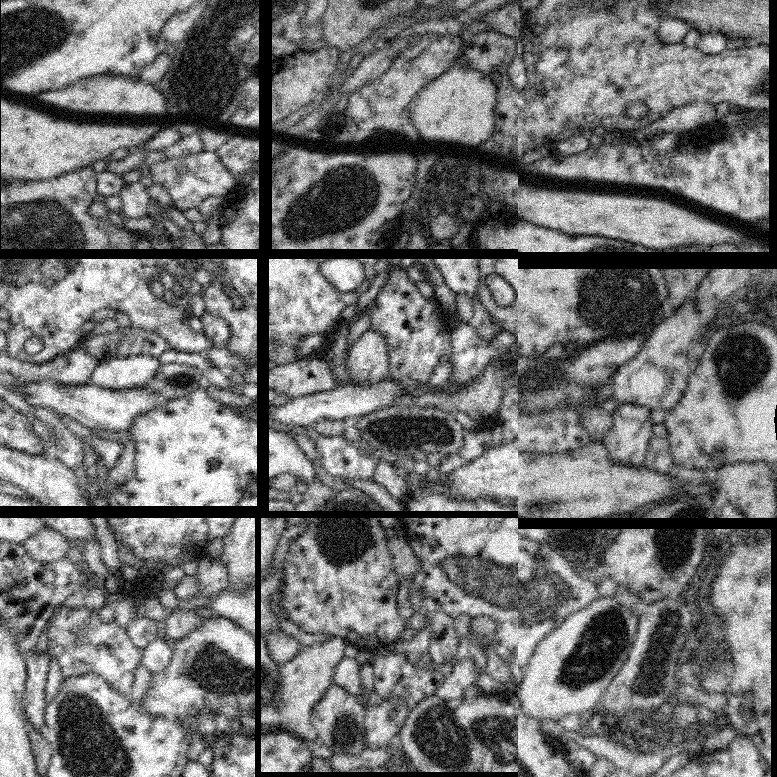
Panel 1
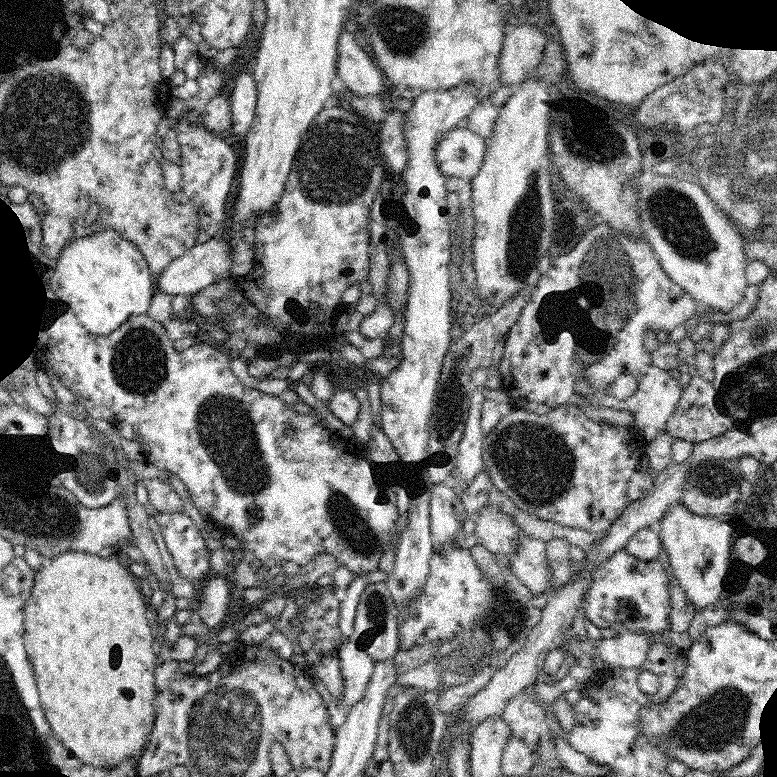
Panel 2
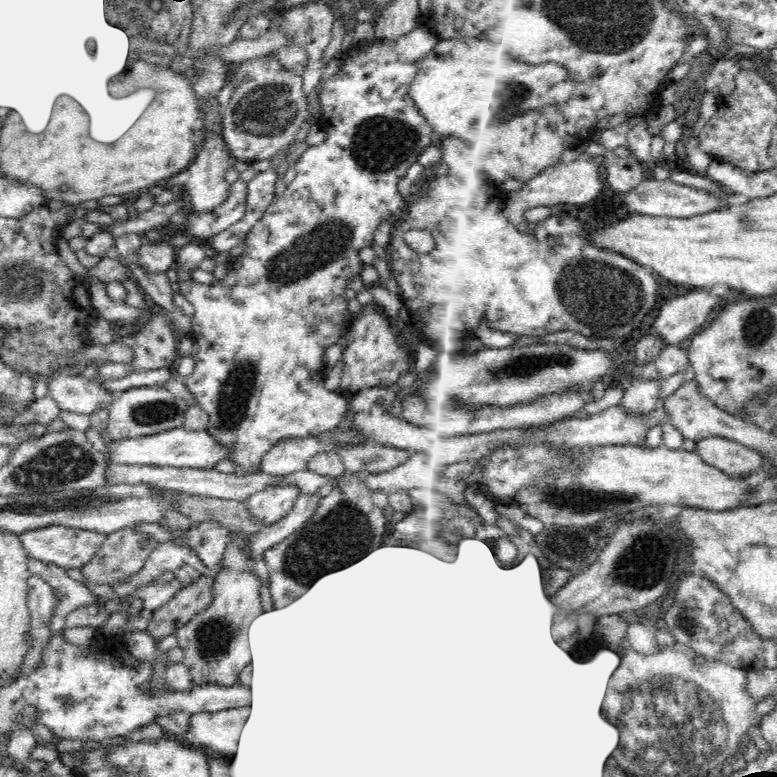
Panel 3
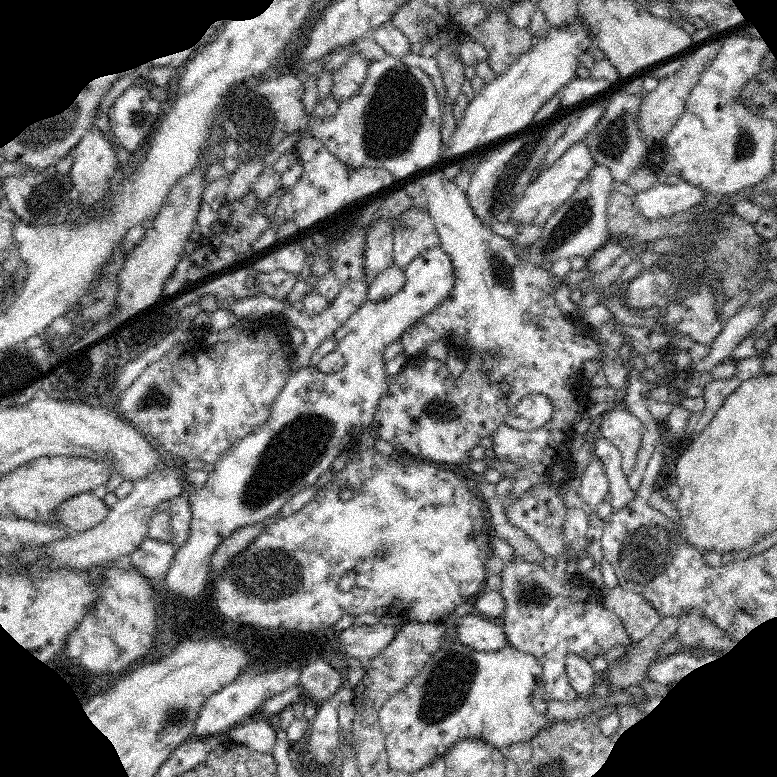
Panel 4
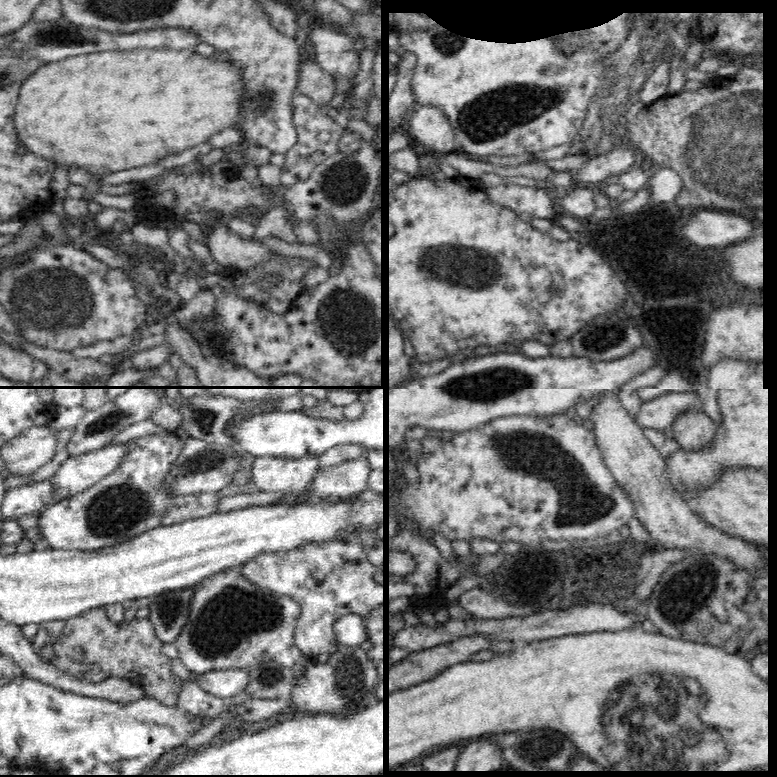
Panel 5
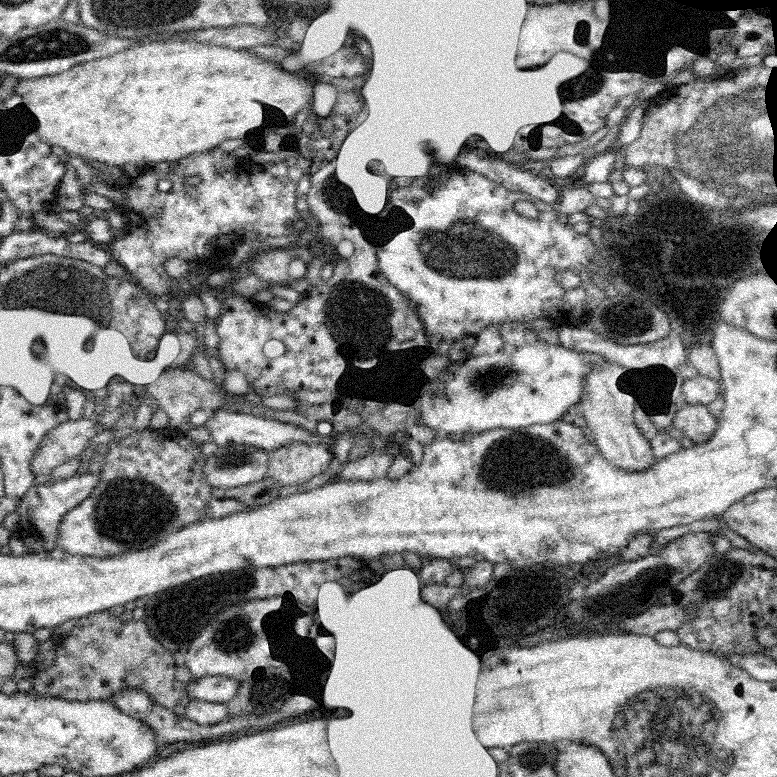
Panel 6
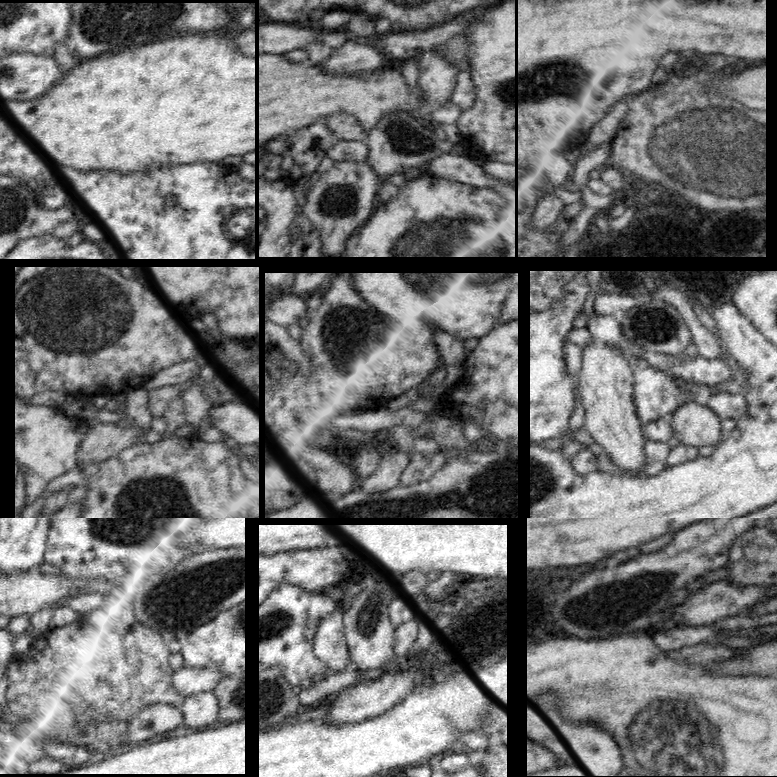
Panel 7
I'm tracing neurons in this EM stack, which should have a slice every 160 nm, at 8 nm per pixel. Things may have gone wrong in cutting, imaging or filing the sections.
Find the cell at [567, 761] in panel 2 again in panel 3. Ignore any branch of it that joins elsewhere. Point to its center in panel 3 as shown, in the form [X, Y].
[72, 595]

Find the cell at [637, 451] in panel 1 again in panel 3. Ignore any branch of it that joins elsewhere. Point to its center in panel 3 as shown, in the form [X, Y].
[642, 399]

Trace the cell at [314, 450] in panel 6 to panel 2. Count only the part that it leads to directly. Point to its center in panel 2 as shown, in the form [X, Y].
[495, 528]

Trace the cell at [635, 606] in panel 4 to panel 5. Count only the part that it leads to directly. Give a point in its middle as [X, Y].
[313, 81]

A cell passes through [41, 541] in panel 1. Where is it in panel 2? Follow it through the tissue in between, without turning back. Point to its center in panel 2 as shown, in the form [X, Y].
[518, 759]

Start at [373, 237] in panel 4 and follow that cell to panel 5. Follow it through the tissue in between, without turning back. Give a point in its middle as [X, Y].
[350, 479]

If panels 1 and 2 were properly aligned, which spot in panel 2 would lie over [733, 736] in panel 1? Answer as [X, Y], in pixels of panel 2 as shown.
[773, 88]

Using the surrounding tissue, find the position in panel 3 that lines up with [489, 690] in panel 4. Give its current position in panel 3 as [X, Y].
[475, 85]

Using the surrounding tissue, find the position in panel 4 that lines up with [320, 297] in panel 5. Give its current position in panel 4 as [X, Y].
[485, 423]

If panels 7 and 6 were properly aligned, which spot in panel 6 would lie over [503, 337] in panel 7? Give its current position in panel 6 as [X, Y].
[497, 326]

